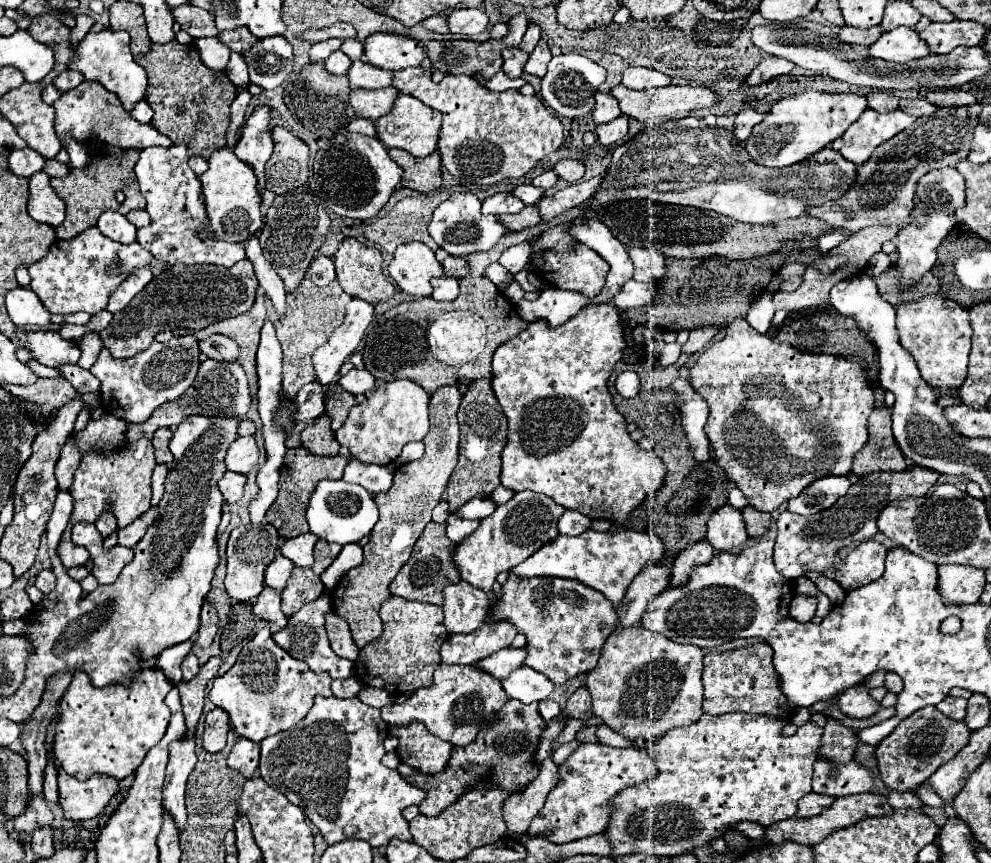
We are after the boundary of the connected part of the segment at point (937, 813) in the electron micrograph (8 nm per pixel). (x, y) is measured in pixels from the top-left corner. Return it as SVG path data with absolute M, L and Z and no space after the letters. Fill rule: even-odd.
M924 806L923 810L937 824L939 828L939 833L937 834L933 842L936 846L938 846L939 845L939 834L940 834L941 828L943 827L943 824L945 824L947 820L945 813L944 813L944 809Z

